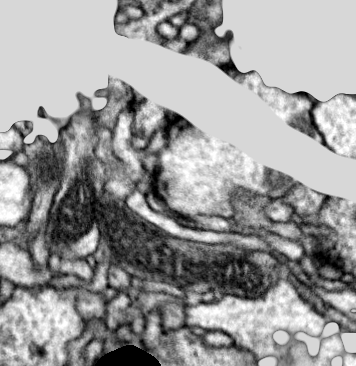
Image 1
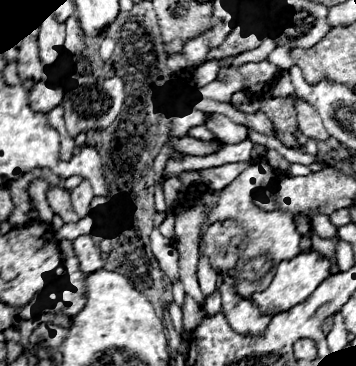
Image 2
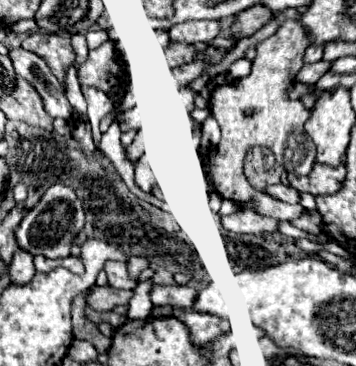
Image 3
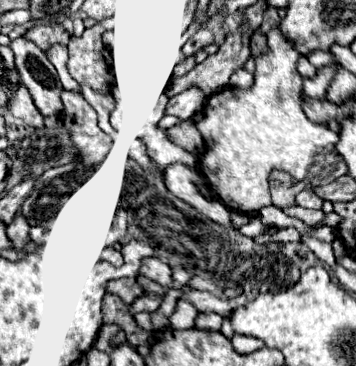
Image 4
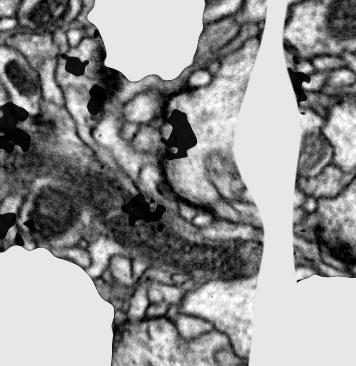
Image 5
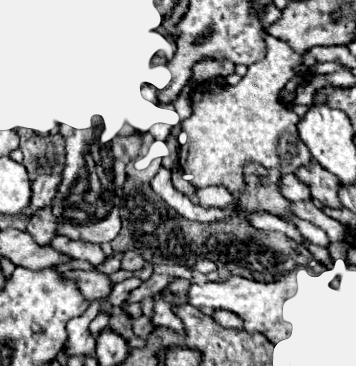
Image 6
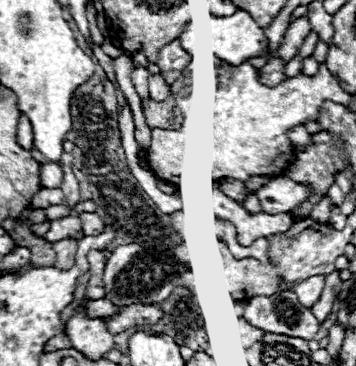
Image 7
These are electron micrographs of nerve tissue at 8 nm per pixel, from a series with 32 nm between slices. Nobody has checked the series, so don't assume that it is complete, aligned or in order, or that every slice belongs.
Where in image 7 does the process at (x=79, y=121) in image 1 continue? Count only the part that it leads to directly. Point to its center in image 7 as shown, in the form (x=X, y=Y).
(x=133, y=273)

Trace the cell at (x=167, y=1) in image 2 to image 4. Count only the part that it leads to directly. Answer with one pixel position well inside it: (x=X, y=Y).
(x=24, y=108)

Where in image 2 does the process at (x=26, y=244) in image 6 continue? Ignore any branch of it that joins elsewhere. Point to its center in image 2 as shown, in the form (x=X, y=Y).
(x=52, y=38)

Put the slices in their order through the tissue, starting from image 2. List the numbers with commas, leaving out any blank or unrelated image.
2, 3, 5, 4, 7, 1, 6

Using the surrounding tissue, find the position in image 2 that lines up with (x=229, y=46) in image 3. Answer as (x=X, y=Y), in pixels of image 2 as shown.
(x=309, y=150)

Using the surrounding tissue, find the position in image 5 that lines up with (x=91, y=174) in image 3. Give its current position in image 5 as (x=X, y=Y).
(x=86, y=170)

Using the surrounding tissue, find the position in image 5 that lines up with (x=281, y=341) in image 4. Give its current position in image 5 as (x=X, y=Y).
(x=229, y=327)

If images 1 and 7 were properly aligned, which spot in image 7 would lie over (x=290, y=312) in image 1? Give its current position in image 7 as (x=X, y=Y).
(x=60, y=51)

